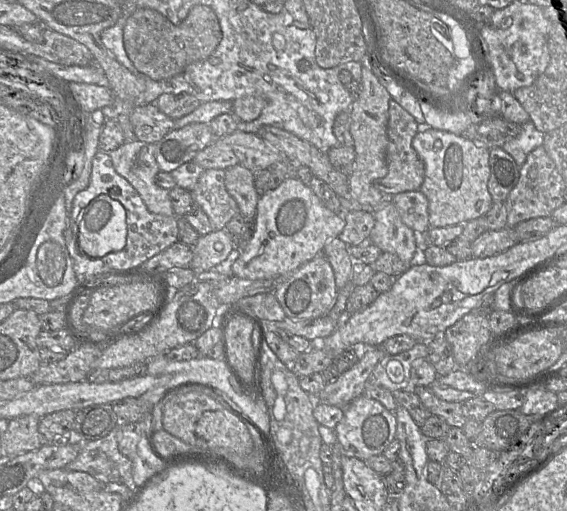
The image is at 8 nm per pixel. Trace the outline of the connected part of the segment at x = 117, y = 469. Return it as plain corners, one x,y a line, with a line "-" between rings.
116,425
108,435
101,439
83,441
78,456
65,469
86,472
101,483
123,483
129,487
136,487
132,479
132,461
118,449
117,432
120,426
122,425

